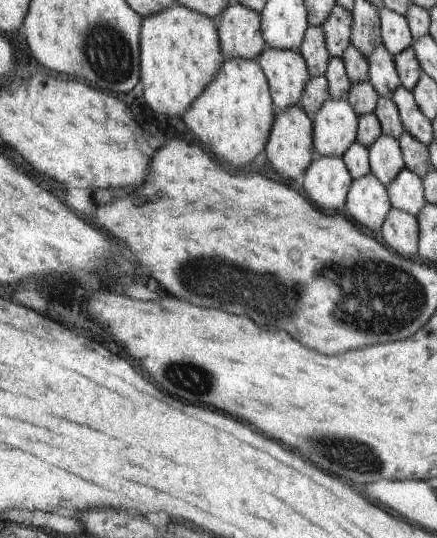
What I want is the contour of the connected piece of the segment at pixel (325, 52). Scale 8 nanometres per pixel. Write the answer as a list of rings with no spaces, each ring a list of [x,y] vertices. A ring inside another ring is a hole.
[[[311,25],[308,28],[301,52],[307,61],[312,78],[326,75],[332,55],[323,27]]]

